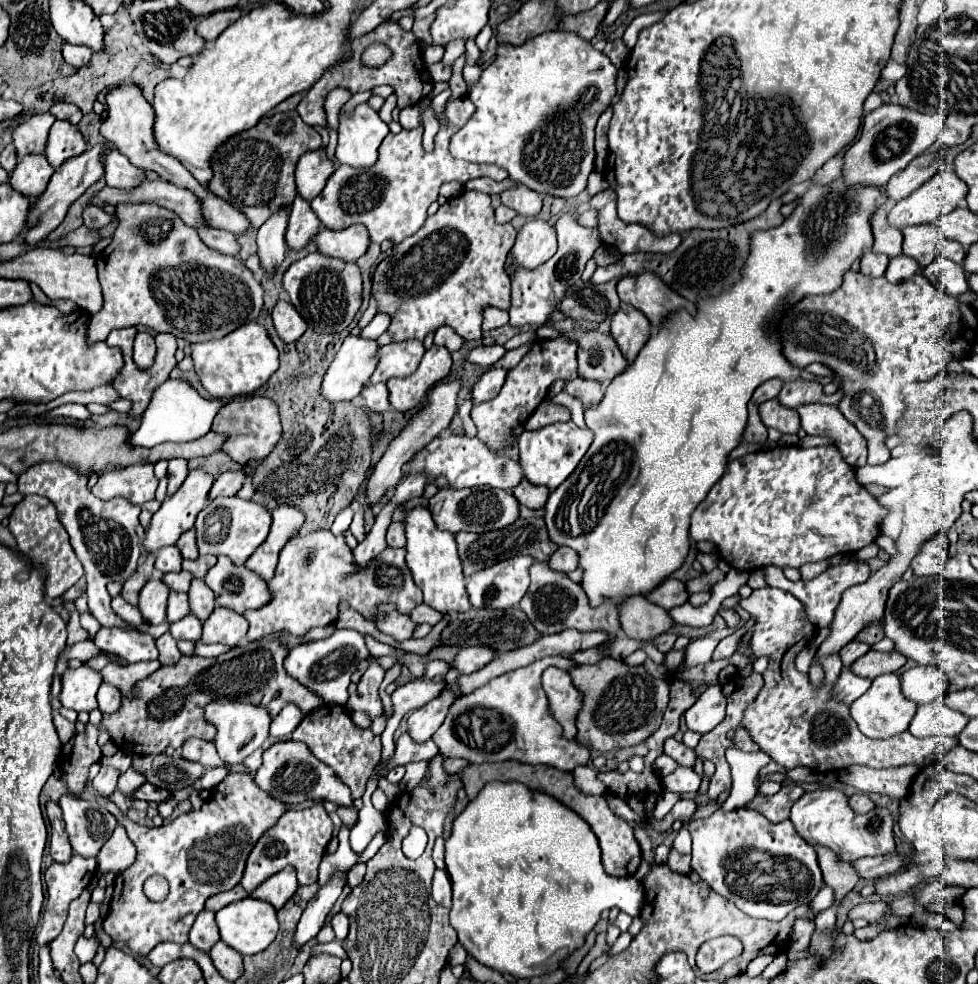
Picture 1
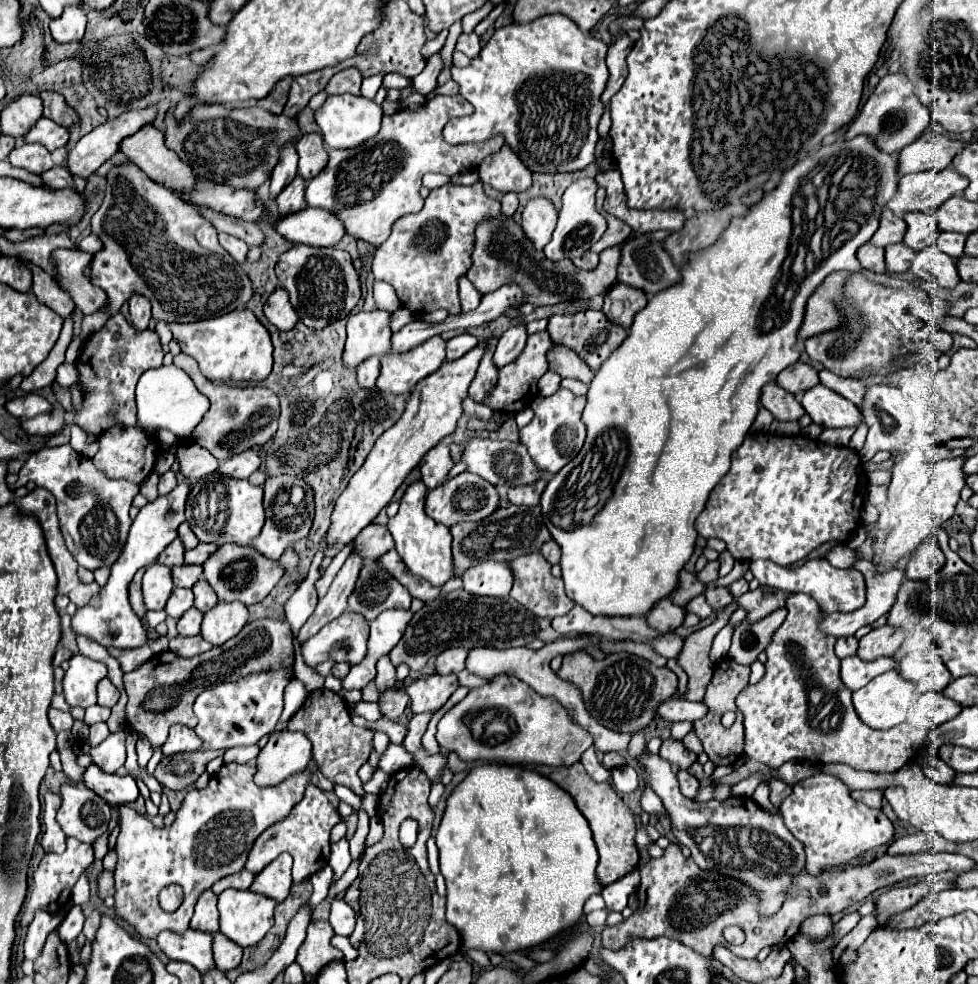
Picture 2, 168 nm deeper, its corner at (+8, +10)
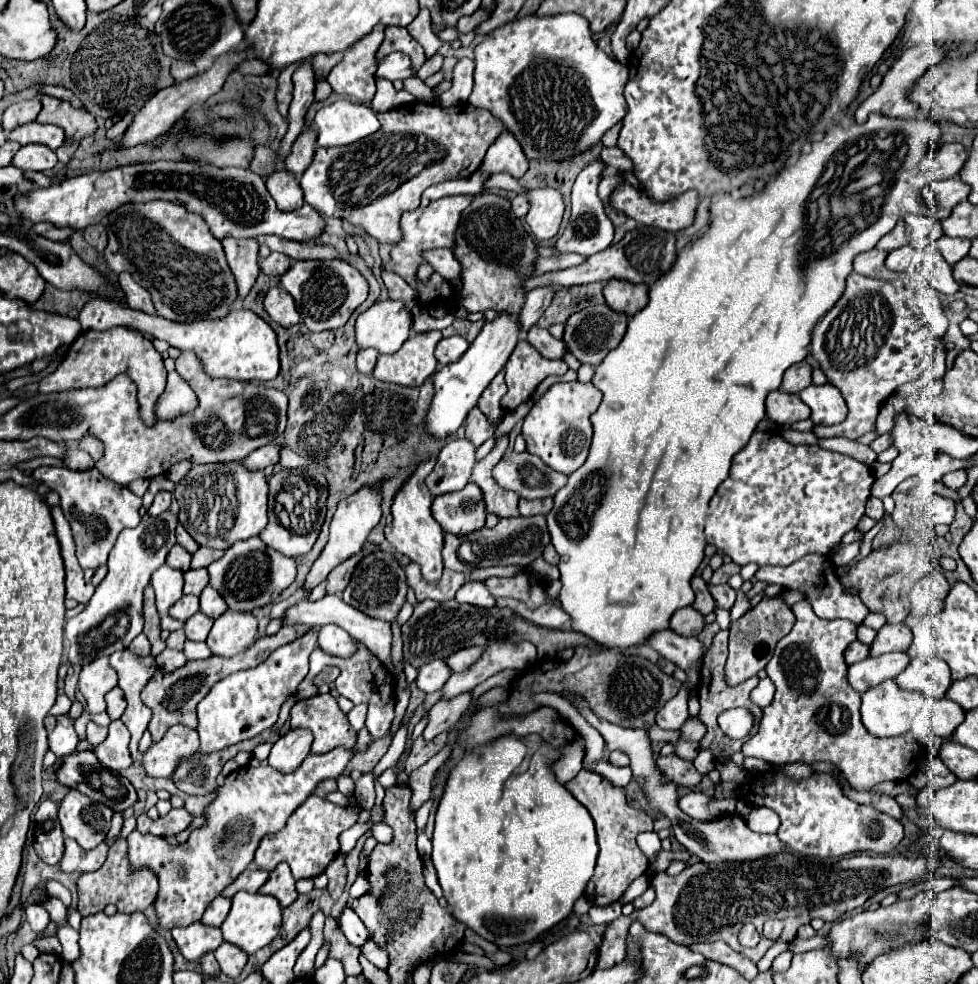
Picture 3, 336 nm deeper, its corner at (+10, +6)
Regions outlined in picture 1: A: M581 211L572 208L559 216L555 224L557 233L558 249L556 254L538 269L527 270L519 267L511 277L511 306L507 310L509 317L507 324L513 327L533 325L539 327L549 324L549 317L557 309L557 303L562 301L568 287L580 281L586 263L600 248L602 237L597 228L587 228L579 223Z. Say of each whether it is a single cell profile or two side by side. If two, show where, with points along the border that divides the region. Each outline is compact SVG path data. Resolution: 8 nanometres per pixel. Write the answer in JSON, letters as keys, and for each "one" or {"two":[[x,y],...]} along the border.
{"A":"one"}

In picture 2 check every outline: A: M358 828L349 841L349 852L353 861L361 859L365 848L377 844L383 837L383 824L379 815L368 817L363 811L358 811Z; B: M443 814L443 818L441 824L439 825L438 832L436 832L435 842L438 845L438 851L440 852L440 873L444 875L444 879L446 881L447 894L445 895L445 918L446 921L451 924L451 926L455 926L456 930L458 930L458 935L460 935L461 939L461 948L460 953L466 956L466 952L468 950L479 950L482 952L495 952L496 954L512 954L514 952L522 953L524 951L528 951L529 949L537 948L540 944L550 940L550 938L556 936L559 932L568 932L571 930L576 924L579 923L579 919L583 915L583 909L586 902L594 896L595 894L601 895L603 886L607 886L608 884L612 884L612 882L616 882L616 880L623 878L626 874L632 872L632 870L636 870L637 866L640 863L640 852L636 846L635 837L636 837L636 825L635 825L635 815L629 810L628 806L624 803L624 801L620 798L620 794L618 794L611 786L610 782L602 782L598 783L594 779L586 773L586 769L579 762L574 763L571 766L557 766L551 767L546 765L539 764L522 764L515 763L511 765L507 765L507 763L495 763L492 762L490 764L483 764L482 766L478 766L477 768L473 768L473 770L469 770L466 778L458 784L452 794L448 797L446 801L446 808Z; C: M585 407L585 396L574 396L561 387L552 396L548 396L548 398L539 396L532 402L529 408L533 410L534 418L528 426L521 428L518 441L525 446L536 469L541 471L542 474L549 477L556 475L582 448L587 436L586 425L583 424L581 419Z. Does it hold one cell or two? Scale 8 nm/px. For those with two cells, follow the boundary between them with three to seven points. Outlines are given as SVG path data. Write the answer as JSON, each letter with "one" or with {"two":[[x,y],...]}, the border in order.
{"A":{"two":[[370,817],[368,820],[368,832],[364,842],[367,846]]},"B":{"two":[[513,764],[547,777],[573,800],[589,826],[598,855],[595,876],[603,885]]},"C":"one"}

